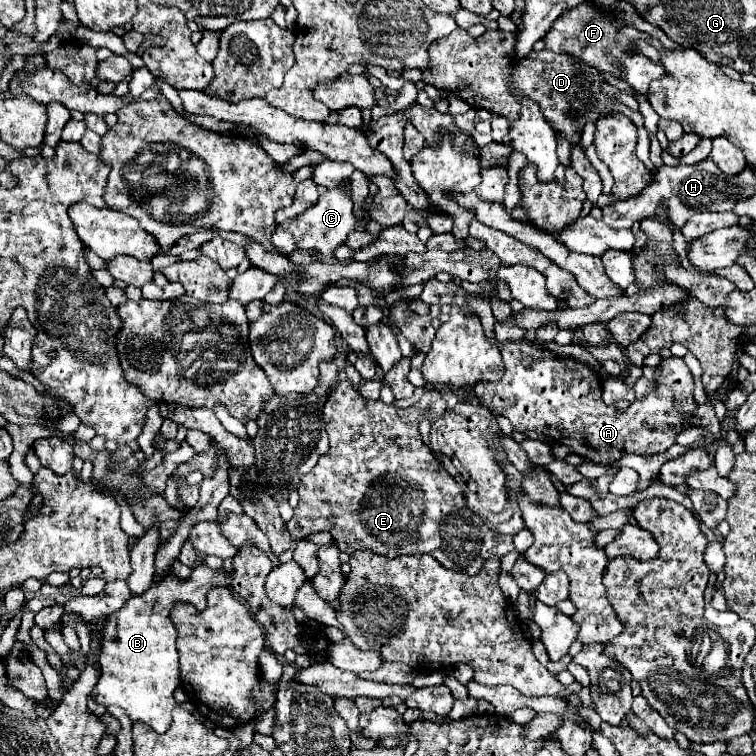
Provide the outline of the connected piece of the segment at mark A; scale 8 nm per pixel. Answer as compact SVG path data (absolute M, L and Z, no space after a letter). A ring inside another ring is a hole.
M506 342L502 344L502 360L504 376L498 382L480 380L474 384L474 392L482 400L482 406L506 416L518 432L538 432L552 442L568 440L573 450L577 450L579 442L588 440L588 460L598 466L608 466L606 476L590 480L598 498L608 494L608 484L616 474L616 462L624 454L650 456L666 452L672 444L676 444L676 436L688 426L682 418L692 416L698 408L692 396L694 376L684 360L676 356L664 358L656 366L656 390L640 402L634 400L624 410L606 406L598 374L570 356L538 350L530 342Z

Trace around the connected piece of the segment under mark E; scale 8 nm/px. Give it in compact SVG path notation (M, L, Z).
M338 380L324 404L324 420L326 420L326 430L328 430L328 436L330 436L330 450L328 454L320 456L318 464L302 476L300 484L298 484L298 494L300 494L300 502L294 510L294 516L292 520L288 522L288 530L290 534L296 538L296 540L302 540L304 536L308 534L314 534L314 532L322 532L322 530L328 530L334 538L336 538L336 546L340 552L346 552L346 554L354 554L356 550L364 550L364 548L370 548L378 554L384 554L388 558L396 558L396 556L404 556L404 554L430 554L434 556L444 568L450 568L450 570L456 570L456 572L464 572L464 574L478 574L478 570L482 568L482 564L490 558L490 556L504 556L508 552L514 550L514 544L512 544L512 536L506 536L506 534L498 534L498 532L492 532L486 528L486 524L466 506L466 500L464 500L464 494L460 488L452 488L450 484L450 476L444 472L444 468L440 466L440 462L432 456L430 448L422 442L422 436L420 436L420 420L424 417L430 417L431 422L439 418L446 410L446 402L440 398L438 390L430 390L425 392L424 396L414 406L408 406L408 408L396 408L396 406L388 406L380 400L366 400L358 394L358 390L348 382L348 380Z

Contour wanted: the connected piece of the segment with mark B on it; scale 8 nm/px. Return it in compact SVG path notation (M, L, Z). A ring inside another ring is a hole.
M196 566L186 580L168 574L160 584L150 586L142 598L130 598L118 612L108 616L104 626L102 638L102 654L100 654L100 668L102 674L98 678L94 690L94 702L100 706L120 706L132 722L144 722L154 732L164 734L172 722L172 710L176 708L174 690L180 686L180 670L178 670L178 652L176 652L176 628L170 622L170 610L176 602L190 602L198 610L206 608L206 592L218 586L230 586L234 576L226 570L214 570L208 566Z

